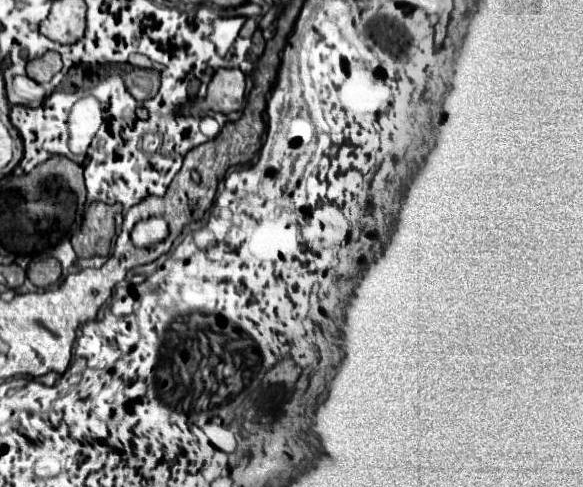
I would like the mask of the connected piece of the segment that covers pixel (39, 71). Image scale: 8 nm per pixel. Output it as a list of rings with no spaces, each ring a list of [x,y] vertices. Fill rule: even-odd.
[[[49,51],[49,53],[45,53],[43,57],[33,59],[33,61],[27,63],[27,75],[29,75],[33,81],[37,81],[37,83],[47,83],[47,81],[53,79],[55,73],[61,71],[61,67],[63,67],[61,55]]]

